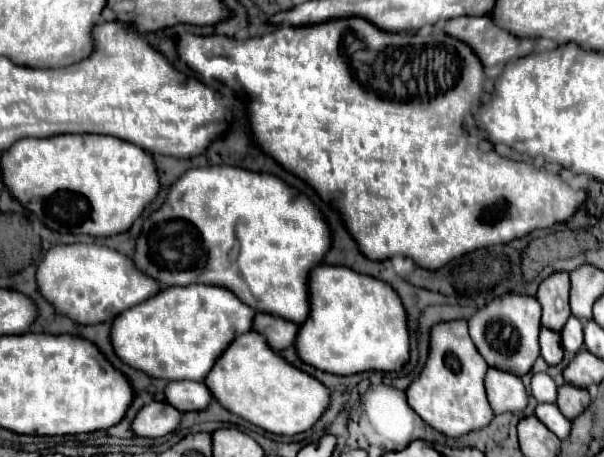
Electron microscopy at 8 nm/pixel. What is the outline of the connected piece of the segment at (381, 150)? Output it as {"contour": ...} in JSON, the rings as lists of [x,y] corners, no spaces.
{"contour":[[[346,16],[336,18],[320,24],[304,24],[304,26],[282,26],[276,28],[270,34],[264,34],[260,38],[248,38],[248,40],[236,40],[228,36],[196,36],[196,34],[180,34],[178,36],[178,54],[180,58],[196,70],[206,85],[218,85],[218,90],[227,99],[225,88],[244,90],[250,104],[250,124],[254,132],[256,144],[266,150],[274,160],[278,160],[286,170],[294,172],[298,178],[308,185],[329,206],[333,206],[341,218],[344,218],[350,234],[356,238],[360,250],[370,260],[386,260],[392,256],[410,256],[418,266],[428,270],[438,270],[452,262],[454,258],[460,258],[468,252],[474,252],[478,248],[486,248],[492,244],[506,244],[512,240],[518,240],[532,230],[538,228],[552,228],[554,224],[568,222],[578,208],[586,202],[588,190],[572,190],[570,184],[562,180],[558,172],[548,172],[546,168],[536,168],[526,162],[514,162],[510,158],[498,156],[494,148],[488,148],[482,152],[482,136],[478,130],[470,130],[468,116],[470,106],[478,106],[486,95],[484,80],[486,72],[482,70],[482,62],[478,62],[474,50],[466,46],[464,42],[456,42],[456,38],[450,38],[442,32],[430,32],[430,34],[418,34],[418,32],[386,32],[366,18],[360,16]]]}

